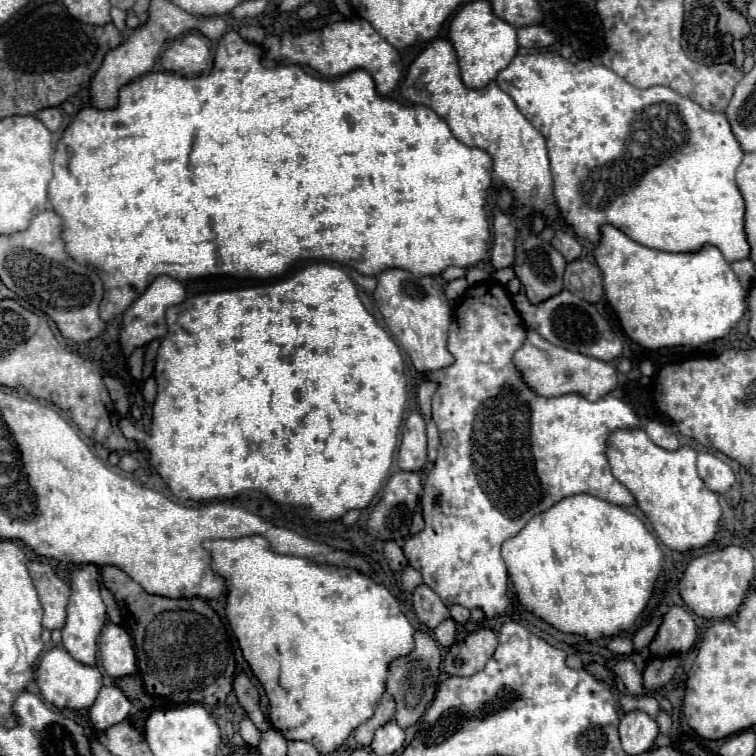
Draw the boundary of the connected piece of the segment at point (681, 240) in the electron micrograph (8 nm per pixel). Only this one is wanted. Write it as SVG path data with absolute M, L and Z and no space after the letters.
M540 52L540 54L526 54L526 56L518 54L518 56L514 56L512 62L504 70L498 72L496 84L506 94L510 94L514 98L520 112L546 138L548 158L550 158L550 168L552 168L552 178L554 178L556 204L560 208L560 214L566 218L566 222L572 226L572 230L580 238L586 238L586 240L598 244L600 242L600 228L604 224L612 224L614 228L622 230L626 236L636 240L638 244L644 244L644 246L656 248L656 250L694 252L704 244L712 244L722 252L722 256L728 262L736 262L736 260L742 260L742 258L750 256L750 244L748 244L746 234L744 234L744 200L742 200L742 194L740 194L740 190L738 190L738 186L734 182L736 168L740 166L740 160L742 160L742 148L740 148L738 140L732 134L732 128L730 128L730 124L726 120L726 114L708 112L708 110L700 108L694 100L690 100L686 96L680 96L678 92L670 90L668 86L650 86L646 90L634 88L624 78L620 78L616 72L612 72L610 68L606 68L602 64L596 64L596 62L590 62L590 60L580 60L580 62L572 64L570 60L562 58L556 52Z

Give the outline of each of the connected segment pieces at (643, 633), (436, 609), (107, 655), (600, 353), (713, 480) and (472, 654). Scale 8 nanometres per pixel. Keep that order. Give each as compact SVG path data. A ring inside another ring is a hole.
M660 616L660 618L654 618L650 624L646 624L644 628L640 628L640 630L636 632L636 636L634 636L634 648L636 648L638 652L640 652L642 648L648 648L648 646L650 646L650 642L656 638L656 632L658 632L660 624L662 624L662 616Z
M420 584L414 590L414 610L416 610L416 616L420 618L420 622L426 624L430 630L434 630L440 622L450 618L450 612L444 606L444 602L426 584Z
M112 622L104 626L100 634L100 658L110 678L130 676L136 672L136 654L132 648L132 638L122 626Z
M568 290L560 292L554 298L548 298L546 302L534 306L528 302L528 298L524 294L516 294L512 296L514 308L518 310L518 314L522 316L524 324L528 328L534 328L540 336L544 336L548 342L562 346L566 350L574 350L604 362L616 360L622 354L622 340L614 334L614 330L610 328L608 320L596 310L594 304L580 300L578 296L570 294Z
M712 452L698 454L698 472L700 472L702 480L706 482L706 486L718 494L728 492L732 488L732 484L736 482L732 468L726 462L722 462L720 458L716 458Z
M488 628L468 634L462 642L454 642L444 658L444 670L450 676L472 676L480 672L496 650L496 634Z

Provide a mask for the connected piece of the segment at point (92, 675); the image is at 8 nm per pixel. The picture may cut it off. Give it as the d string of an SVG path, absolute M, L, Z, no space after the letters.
M56 646L48 652L44 652L38 670L36 670L36 682L40 688L40 694L46 702L54 704L56 708L72 708L72 710L86 710L94 704L98 690L102 688L102 674L96 666L86 666L76 662L64 648Z

